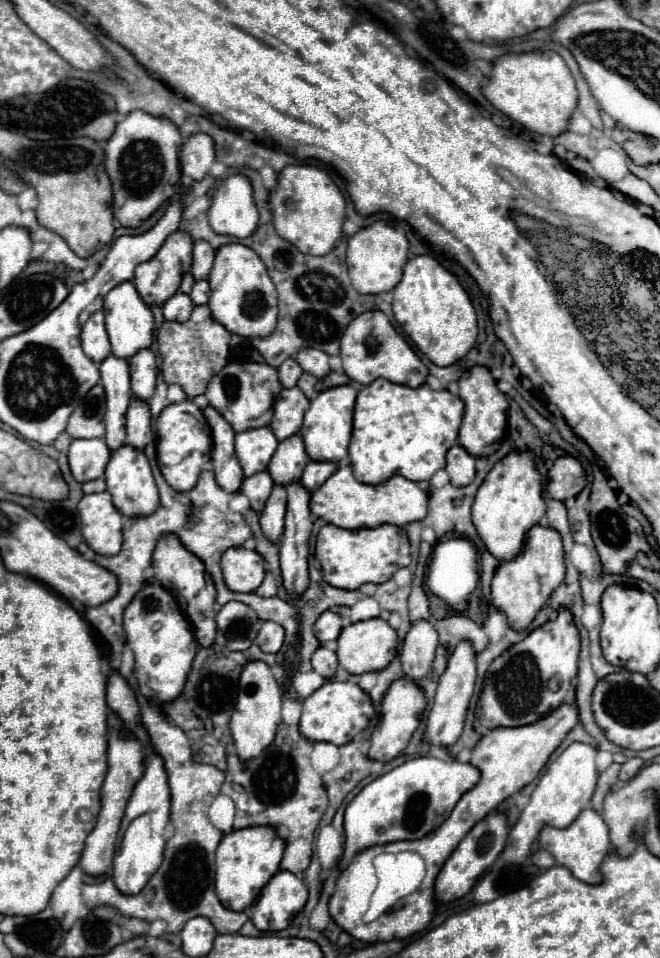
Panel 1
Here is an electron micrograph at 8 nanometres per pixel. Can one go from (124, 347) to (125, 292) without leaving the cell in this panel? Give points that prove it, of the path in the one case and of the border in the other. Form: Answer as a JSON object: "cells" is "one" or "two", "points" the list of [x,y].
{"cells":"one","points":[[119,310]]}

